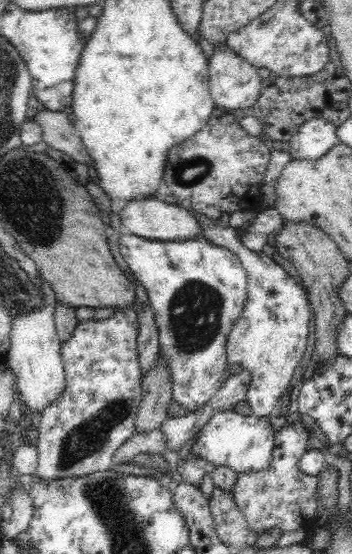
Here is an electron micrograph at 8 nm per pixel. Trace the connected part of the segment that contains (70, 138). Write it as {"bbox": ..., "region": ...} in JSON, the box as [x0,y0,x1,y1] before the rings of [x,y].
{"bbox":[33,108,92,166],"region":[[[44,108],[33,116],[35,124],[41,127],[44,144],[73,157],[77,163],[91,166],[92,161],[79,139],[76,128],[69,121],[69,115],[63,112],[51,112]]]}

